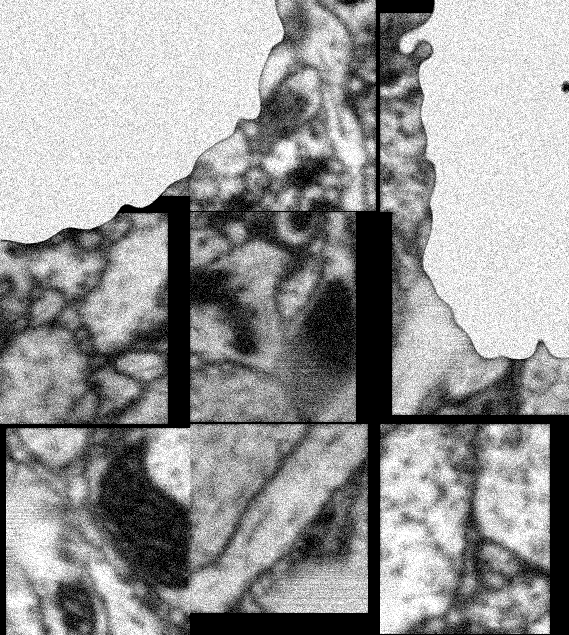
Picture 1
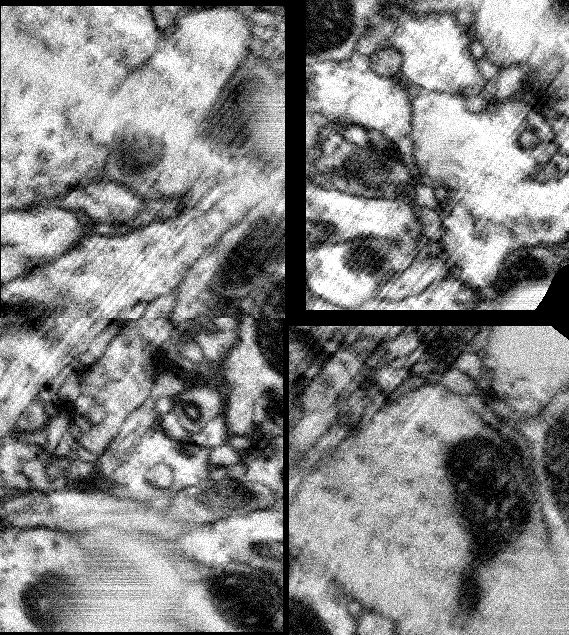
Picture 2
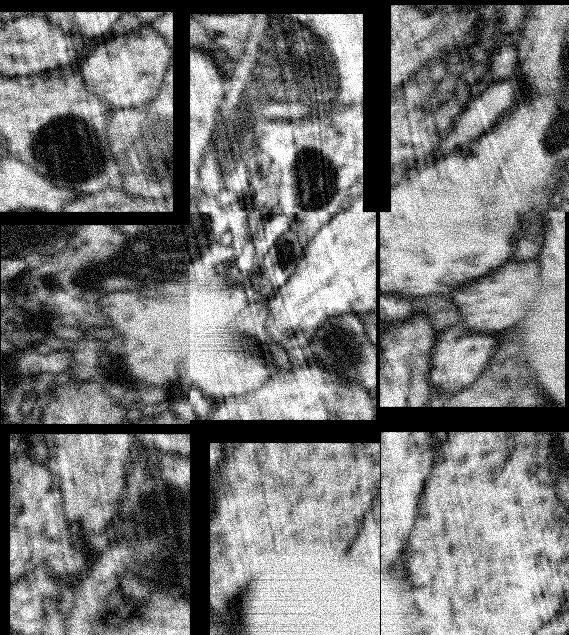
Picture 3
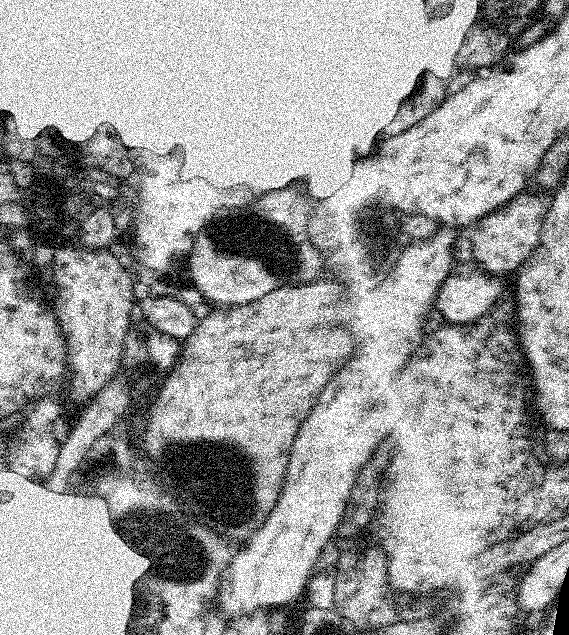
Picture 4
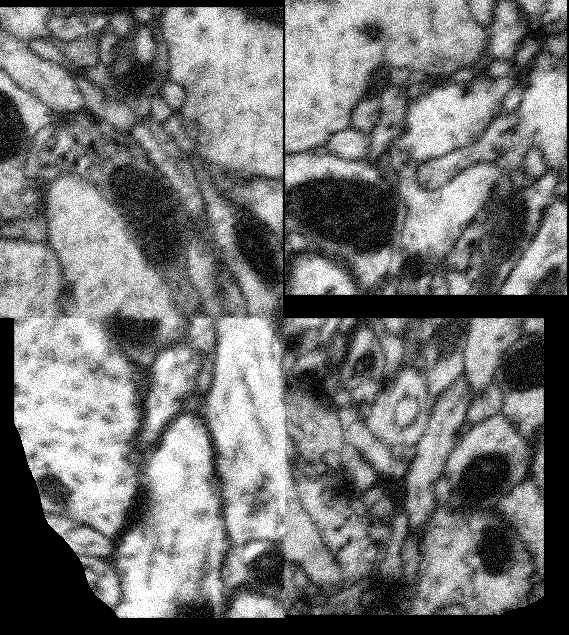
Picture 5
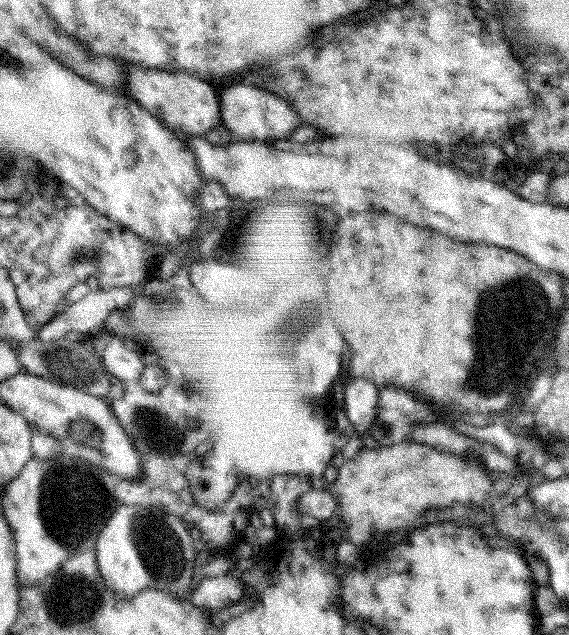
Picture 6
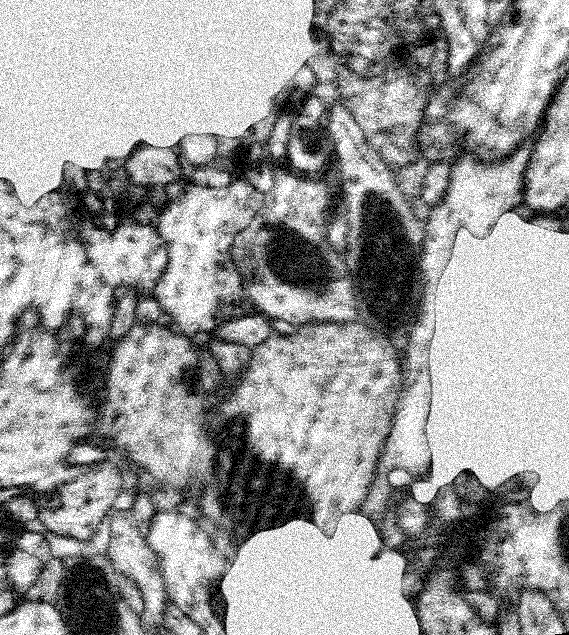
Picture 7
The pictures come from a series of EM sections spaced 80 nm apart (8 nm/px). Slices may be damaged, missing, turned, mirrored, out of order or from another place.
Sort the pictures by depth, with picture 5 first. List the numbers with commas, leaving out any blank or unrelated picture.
5, 2, 7, 1, 6, 4, 3

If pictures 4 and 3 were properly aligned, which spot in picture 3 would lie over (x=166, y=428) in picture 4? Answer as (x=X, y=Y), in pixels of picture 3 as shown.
(x=214, y=580)

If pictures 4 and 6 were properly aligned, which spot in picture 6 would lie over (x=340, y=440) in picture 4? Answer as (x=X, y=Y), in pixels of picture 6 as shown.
(x=452, y=198)

